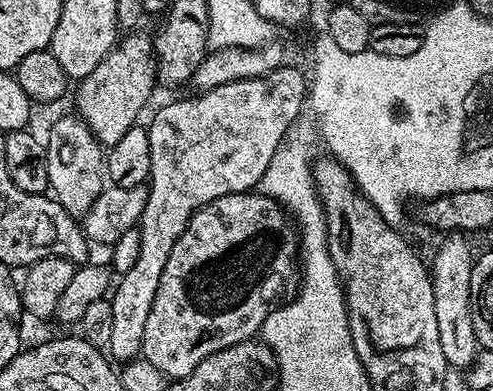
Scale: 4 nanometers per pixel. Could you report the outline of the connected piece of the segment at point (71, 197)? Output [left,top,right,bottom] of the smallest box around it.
[48,114,106,218]

